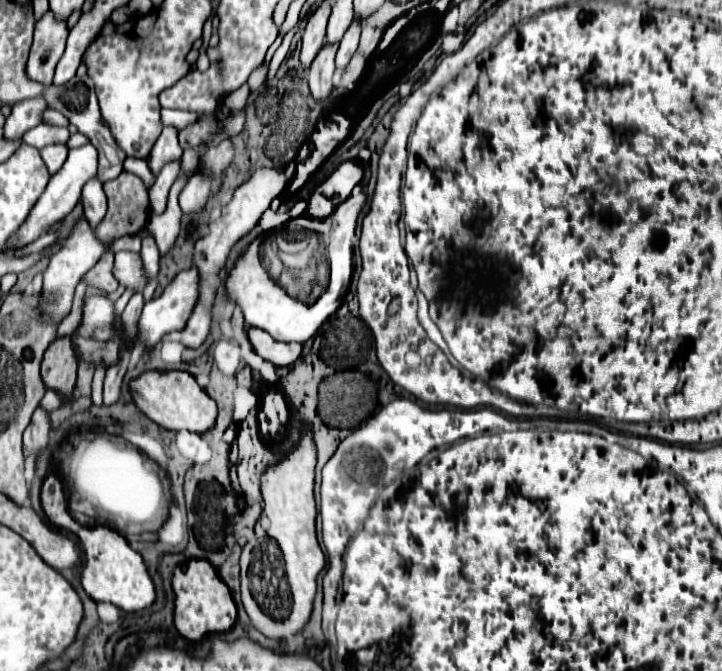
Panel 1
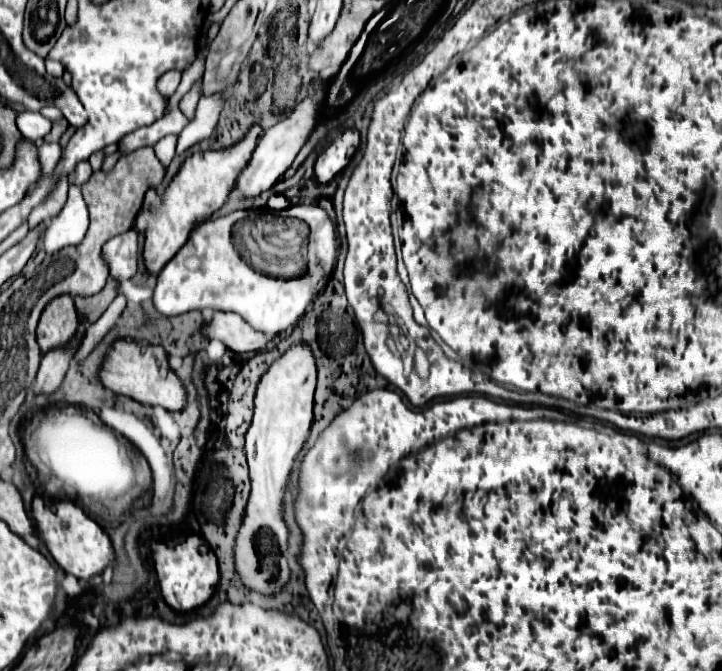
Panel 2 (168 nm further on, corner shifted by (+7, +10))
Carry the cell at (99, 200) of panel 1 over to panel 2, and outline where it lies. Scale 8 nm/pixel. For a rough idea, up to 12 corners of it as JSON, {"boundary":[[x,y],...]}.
{"boundary":[[87,160],[77,162],[69,184],[81,186],[93,174]]}

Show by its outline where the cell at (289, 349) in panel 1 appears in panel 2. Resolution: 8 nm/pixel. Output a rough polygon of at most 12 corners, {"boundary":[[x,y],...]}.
{"boundary":[[215,312],[201,328],[239,354],[263,350],[265,334],[239,314]]}

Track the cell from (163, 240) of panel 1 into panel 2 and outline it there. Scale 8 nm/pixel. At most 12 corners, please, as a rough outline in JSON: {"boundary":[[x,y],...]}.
{"boundary":[[231,92],[223,98],[201,98],[195,120],[179,134],[177,154],[209,138],[219,112]]}

